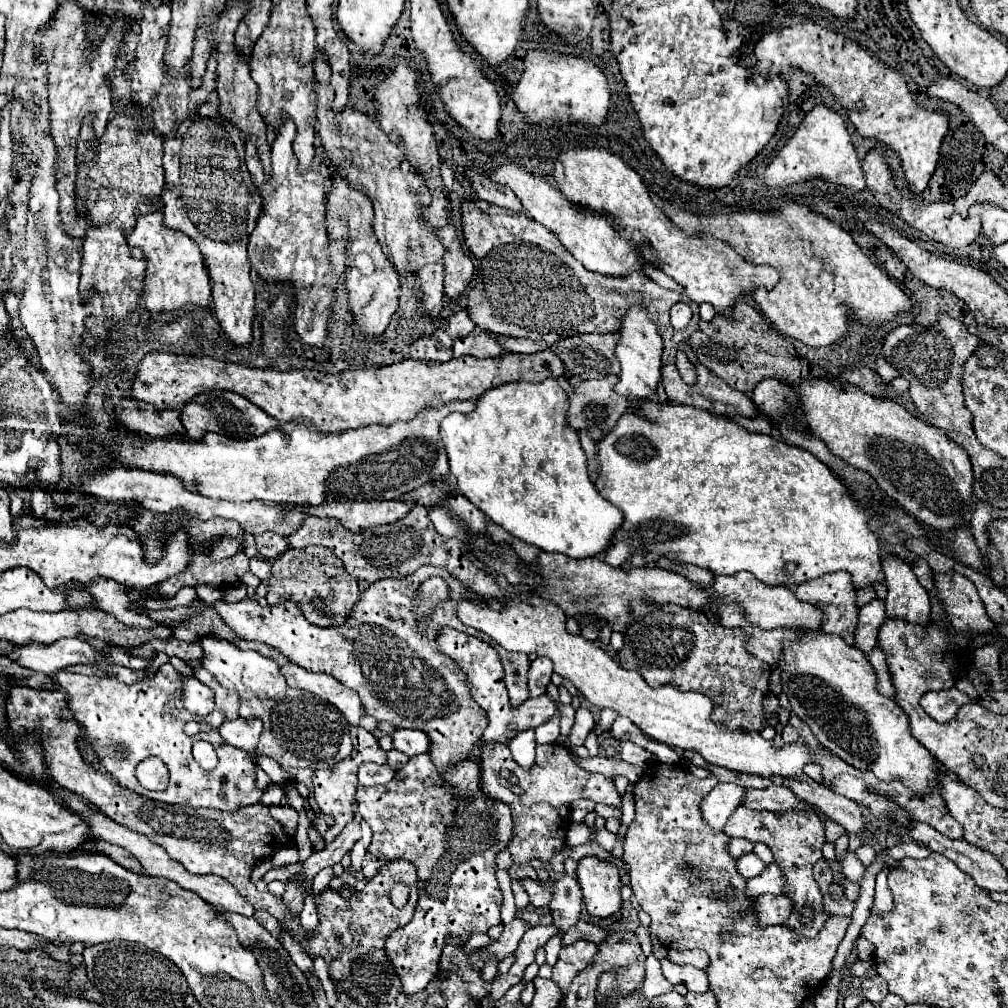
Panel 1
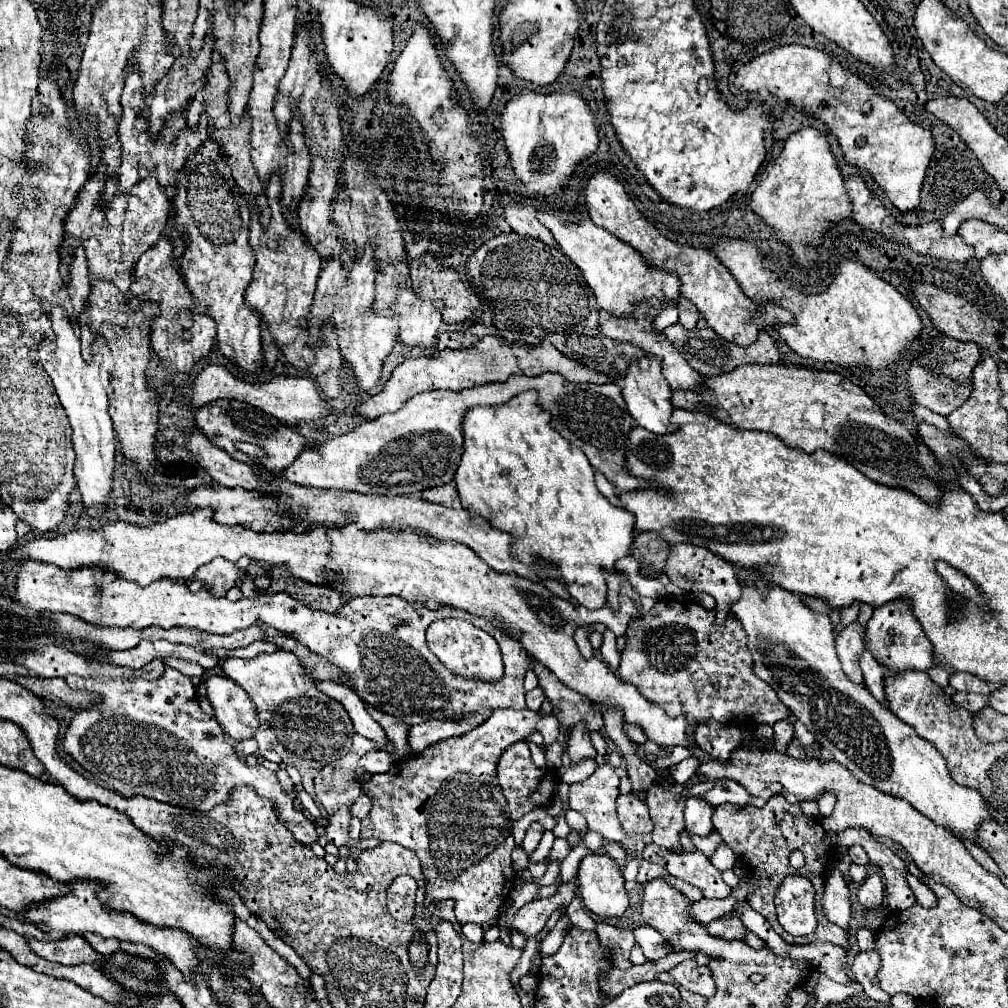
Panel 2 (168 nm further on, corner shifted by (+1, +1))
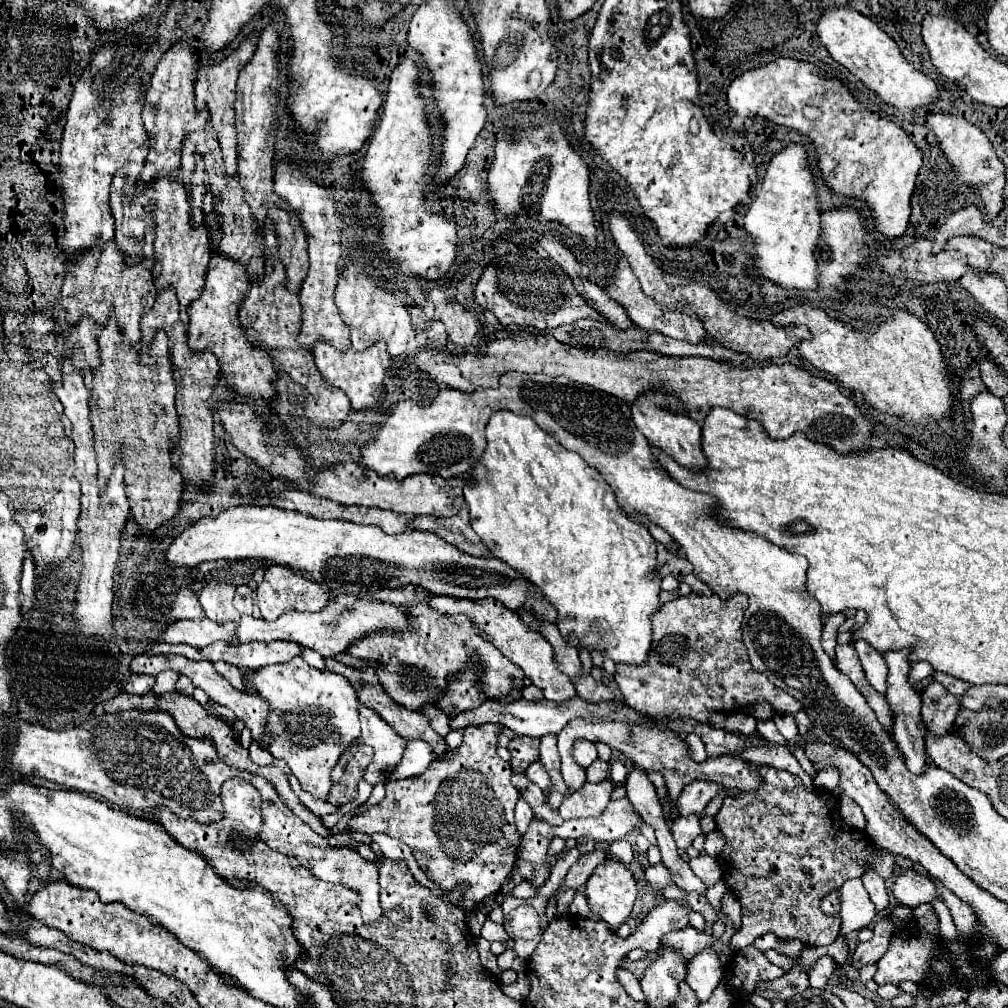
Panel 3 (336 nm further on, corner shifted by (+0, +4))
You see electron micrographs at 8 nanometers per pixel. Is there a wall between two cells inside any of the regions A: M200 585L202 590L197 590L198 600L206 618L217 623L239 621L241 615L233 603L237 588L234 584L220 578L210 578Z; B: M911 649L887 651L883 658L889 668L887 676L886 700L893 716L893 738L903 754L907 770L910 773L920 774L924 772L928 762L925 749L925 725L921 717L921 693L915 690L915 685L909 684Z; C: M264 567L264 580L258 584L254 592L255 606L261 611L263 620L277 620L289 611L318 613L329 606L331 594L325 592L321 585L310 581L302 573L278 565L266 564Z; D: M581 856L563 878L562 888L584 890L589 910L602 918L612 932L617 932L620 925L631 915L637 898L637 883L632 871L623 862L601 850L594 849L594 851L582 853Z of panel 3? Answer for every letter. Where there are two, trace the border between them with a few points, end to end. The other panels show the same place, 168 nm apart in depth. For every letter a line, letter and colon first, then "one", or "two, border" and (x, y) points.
A: one
B: one
C: one
D: two, border (609, 856), (591, 872), (584, 884), (584, 889)

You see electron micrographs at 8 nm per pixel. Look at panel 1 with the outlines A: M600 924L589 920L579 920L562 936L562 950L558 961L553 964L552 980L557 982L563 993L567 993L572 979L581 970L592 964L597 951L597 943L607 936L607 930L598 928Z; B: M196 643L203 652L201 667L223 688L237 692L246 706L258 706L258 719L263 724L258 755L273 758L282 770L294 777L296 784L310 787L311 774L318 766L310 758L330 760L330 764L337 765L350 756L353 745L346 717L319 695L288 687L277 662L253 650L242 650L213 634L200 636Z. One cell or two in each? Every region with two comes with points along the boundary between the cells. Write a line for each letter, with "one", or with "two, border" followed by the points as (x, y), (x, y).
A: two, border (596, 944), (580, 939), (563, 946)
B: one

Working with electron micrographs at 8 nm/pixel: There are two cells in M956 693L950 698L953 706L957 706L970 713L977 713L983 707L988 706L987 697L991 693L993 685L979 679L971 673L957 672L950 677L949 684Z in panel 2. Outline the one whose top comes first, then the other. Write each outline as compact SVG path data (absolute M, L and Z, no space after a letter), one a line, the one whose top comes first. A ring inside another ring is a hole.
M957 672L950 677L949 684L956 692L972 692L988 697L991 693L993 685L979 679L971 673Z
M956 692L950 700L953 706L966 709L970 713L977 713L983 707L988 706L986 696L972 692Z

